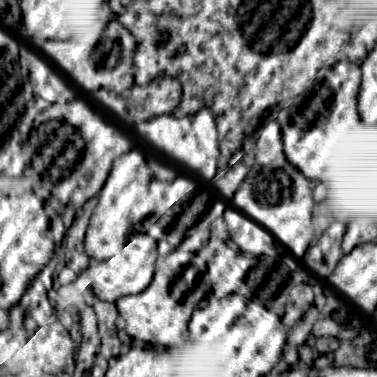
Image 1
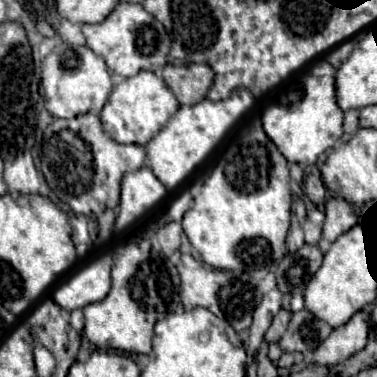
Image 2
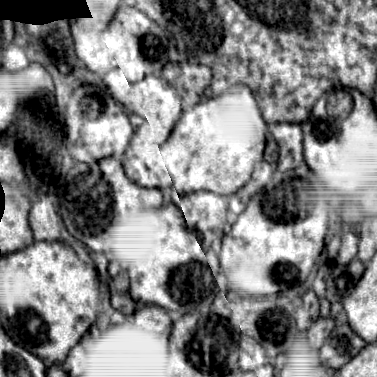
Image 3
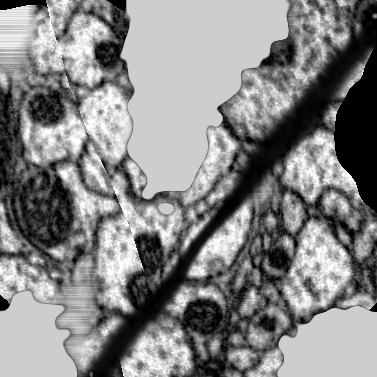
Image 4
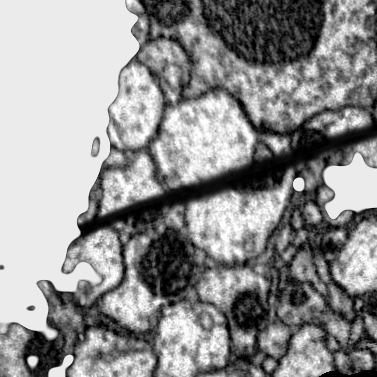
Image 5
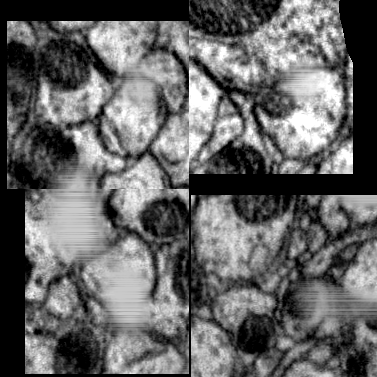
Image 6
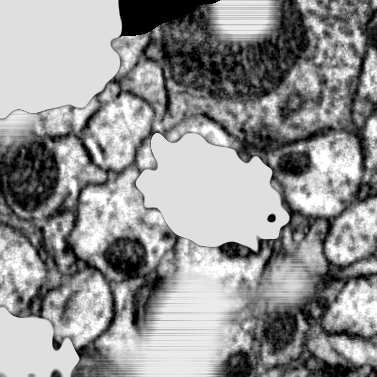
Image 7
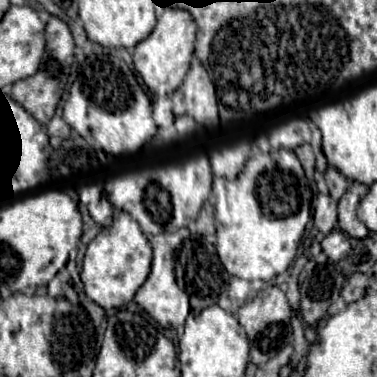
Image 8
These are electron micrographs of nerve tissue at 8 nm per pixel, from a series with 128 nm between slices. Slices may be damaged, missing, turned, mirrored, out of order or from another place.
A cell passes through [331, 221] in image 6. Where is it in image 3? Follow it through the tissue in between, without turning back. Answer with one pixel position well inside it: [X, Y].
[374, 234]

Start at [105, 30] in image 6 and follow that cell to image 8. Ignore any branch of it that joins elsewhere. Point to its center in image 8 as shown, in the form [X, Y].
[161, 62]

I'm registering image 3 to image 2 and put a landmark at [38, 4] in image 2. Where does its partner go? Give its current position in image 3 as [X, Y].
[60, 54]

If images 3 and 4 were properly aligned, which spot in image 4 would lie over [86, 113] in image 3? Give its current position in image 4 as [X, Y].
[40, 116]

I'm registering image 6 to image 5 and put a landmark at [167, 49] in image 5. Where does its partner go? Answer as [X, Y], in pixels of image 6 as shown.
[172, 64]

